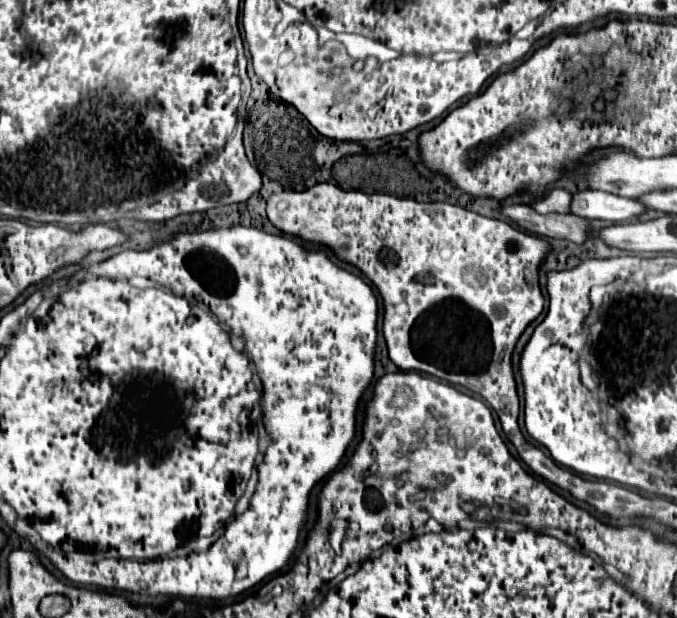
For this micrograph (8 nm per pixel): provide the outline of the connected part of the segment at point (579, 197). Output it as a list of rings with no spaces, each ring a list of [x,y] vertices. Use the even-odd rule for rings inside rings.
[[[591,189],[573,193],[573,201],[571,201],[571,213],[585,219],[605,219],[613,223],[635,219],[643,211],[645,207],[639,201],[619,197],[613,193],[591,191]]]

